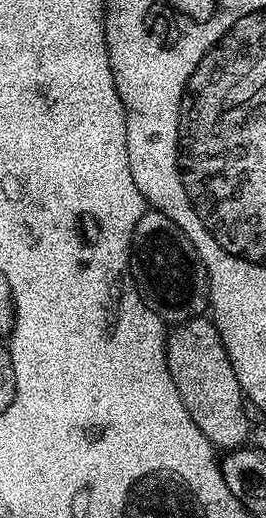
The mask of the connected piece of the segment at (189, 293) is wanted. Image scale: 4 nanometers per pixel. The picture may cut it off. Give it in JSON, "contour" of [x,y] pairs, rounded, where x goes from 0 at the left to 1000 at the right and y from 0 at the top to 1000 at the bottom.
{"contour":[[[545,403],[496,450],[496,488],[481,492],[496,537],[545,591],[594,608],[605,624],[658,625],[756,612],[786,597],[782,527],[714,463],[609,409]]]}

